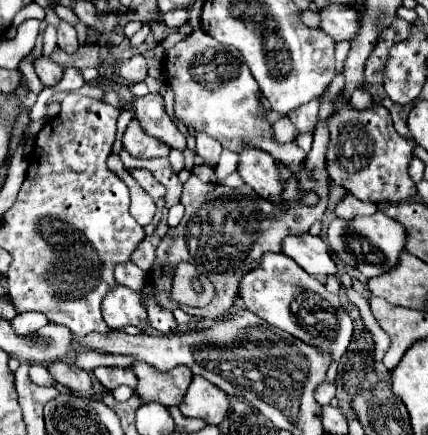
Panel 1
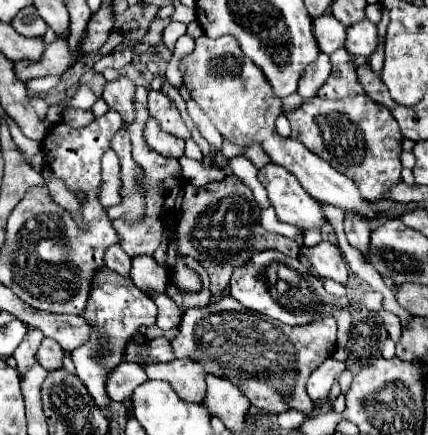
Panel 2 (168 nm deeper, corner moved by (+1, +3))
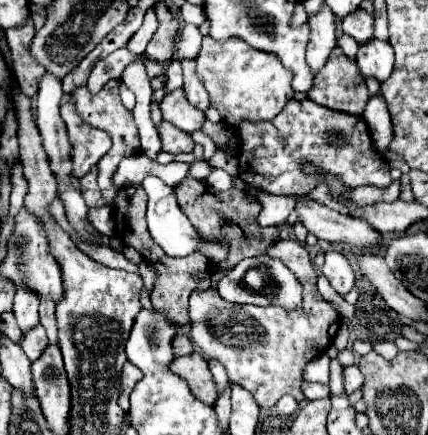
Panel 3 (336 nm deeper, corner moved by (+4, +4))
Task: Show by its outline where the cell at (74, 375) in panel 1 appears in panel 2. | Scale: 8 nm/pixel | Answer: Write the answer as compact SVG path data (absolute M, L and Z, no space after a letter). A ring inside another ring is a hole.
M43 339L37 353L35 353L35 359L41 367L45 367L47 371L53 371L53 369L59 369L61 363L63 363L63 351L59 347L57 341L53 339Z

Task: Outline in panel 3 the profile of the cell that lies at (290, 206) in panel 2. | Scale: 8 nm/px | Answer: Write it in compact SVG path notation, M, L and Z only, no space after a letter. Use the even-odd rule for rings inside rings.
M304 194L292 196L296 200L296 214L304 228L320 240L344 242L356 248L374 248L380 242L380 234L358 218L344 216L322 202L316 202Z

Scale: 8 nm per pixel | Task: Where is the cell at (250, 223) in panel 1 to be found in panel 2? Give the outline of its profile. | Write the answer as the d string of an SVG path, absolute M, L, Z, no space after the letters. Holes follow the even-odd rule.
M227 177L221 183L209 183L203 187L183 185L175 201L175 219L177 233L181 239L181 257L203 253L203 267L211 279L211 293L219 297L229 285L229 277L235 267L241 267L251 259L251 255L275 249L287 257L297 257L299 247L293 239L287 239L279 233L269 233L259 223L261 209L253 199L253 193L239 177Z

